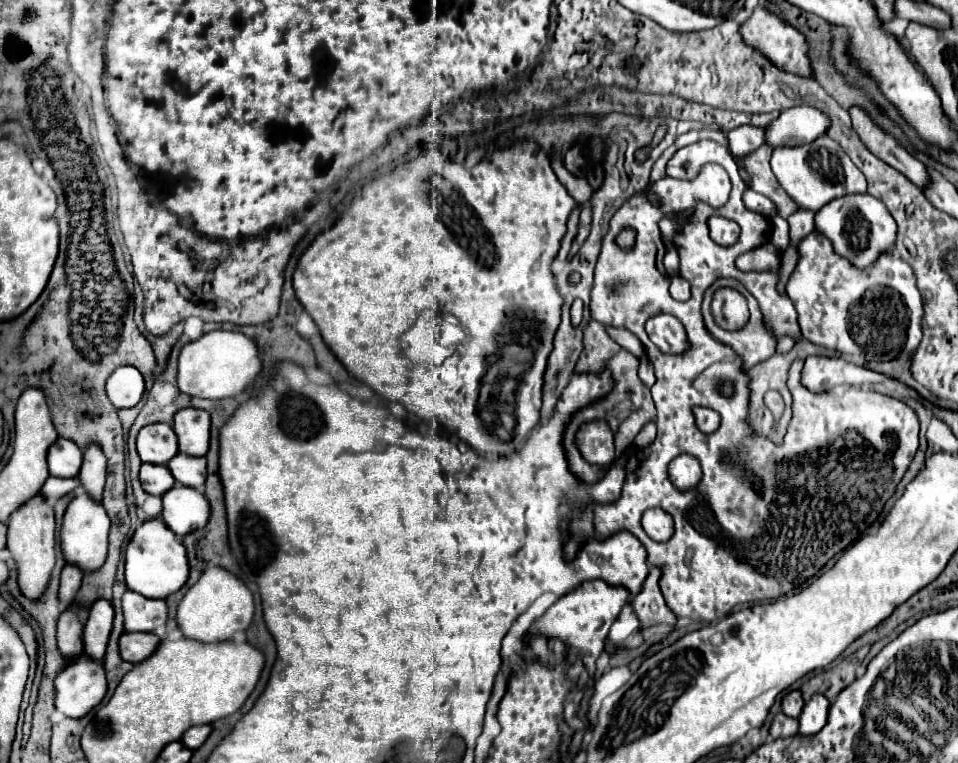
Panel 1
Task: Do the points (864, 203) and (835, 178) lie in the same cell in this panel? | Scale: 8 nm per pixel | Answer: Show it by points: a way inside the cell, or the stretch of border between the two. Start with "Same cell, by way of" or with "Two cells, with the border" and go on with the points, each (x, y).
Two cells, with the border (816, 213), (825, 204), (835, 200), (835, 198), (864, 194), (866, 192)

